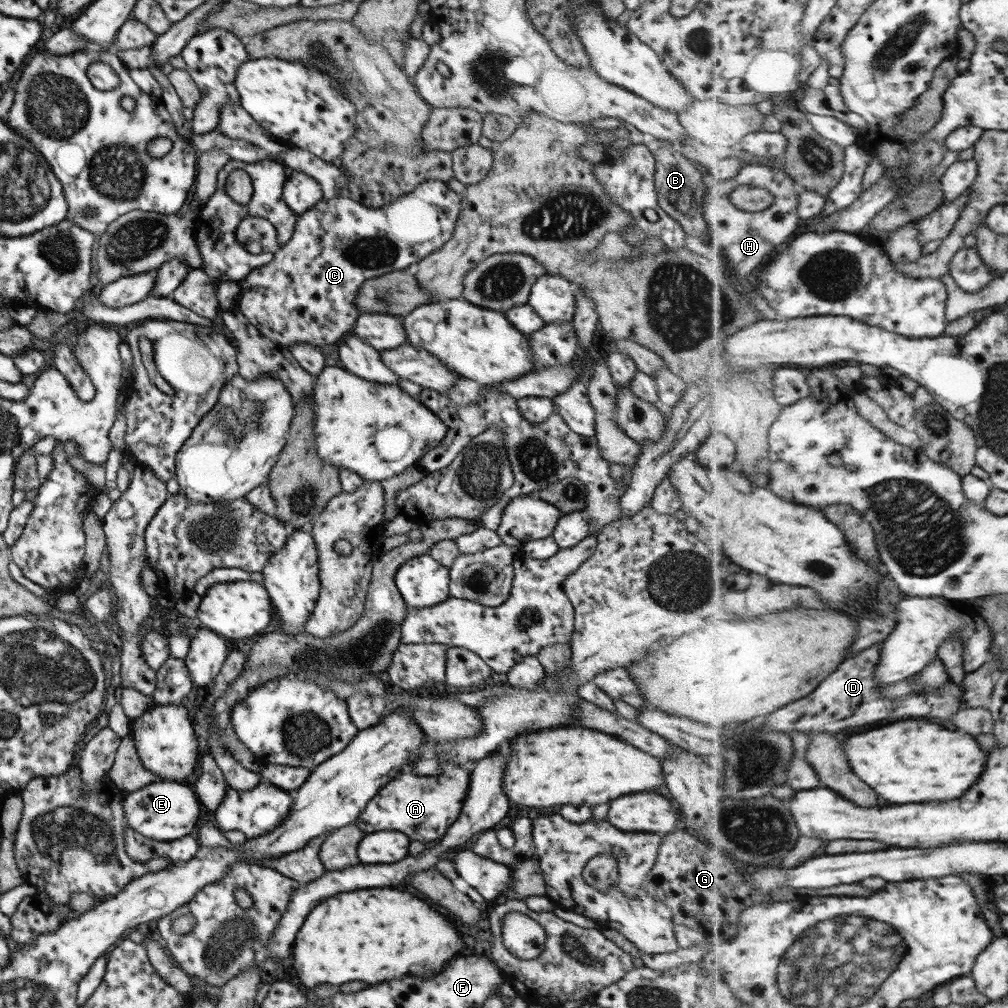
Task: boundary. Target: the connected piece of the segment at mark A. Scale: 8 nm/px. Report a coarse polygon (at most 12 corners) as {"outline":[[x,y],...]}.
{"outline":[[472,766],[399,773],[353,820],[365,835],[440,839],[459,816]]}

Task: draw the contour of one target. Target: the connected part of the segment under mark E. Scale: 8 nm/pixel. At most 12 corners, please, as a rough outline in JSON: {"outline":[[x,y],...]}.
{"outline":[[159,780],[123,798],[141,836],[194,835],[204,813],[188,784]]}

